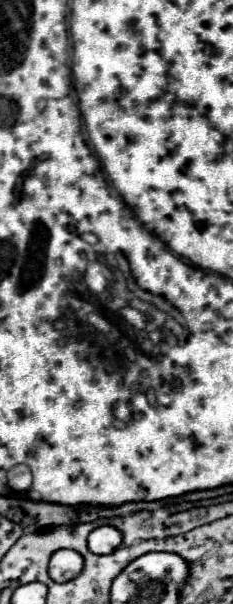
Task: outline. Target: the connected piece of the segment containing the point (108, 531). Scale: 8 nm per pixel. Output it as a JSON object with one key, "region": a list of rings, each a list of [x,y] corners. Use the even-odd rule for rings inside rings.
{"region":[[[97,527],[87,537],[87,547],[95,555],[113,553],[121,545],[121,533],[115,527]]]}

